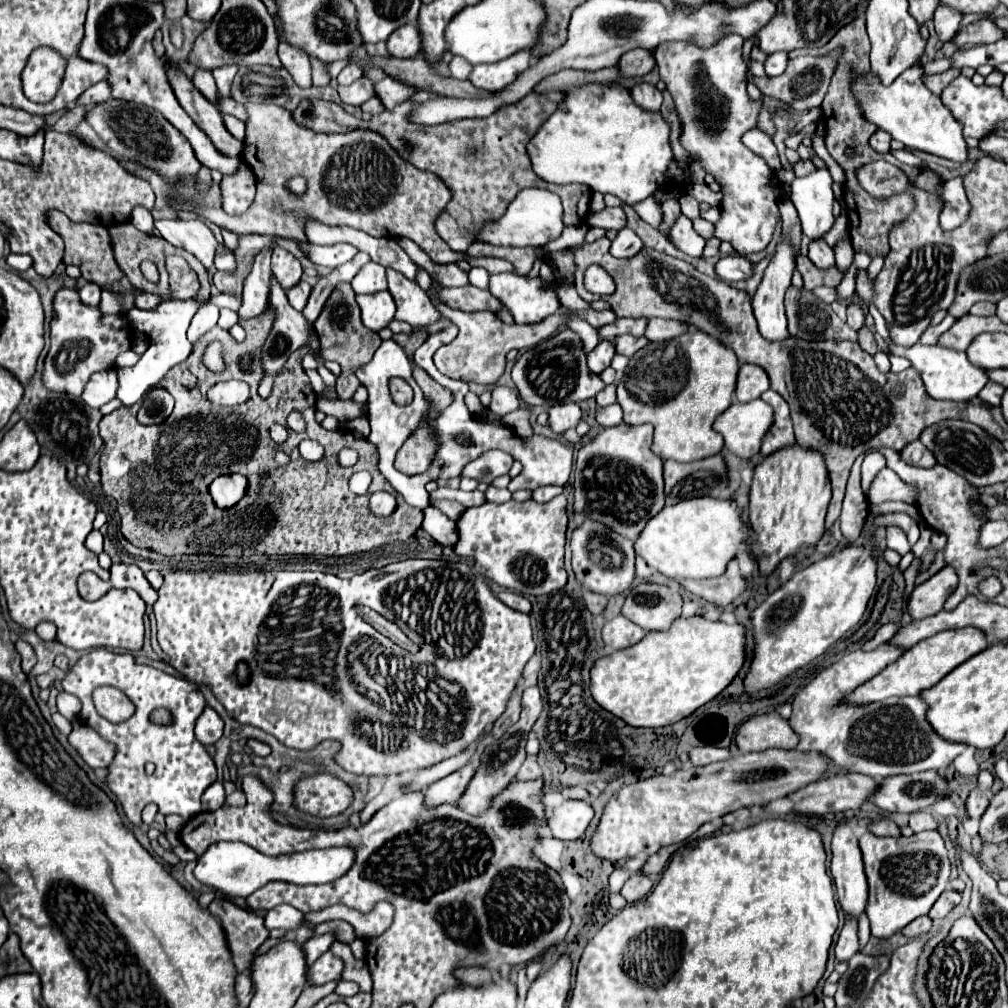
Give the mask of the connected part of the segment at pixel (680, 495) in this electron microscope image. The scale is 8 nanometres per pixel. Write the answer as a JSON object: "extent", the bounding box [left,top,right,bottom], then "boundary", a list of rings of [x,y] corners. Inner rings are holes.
{"extent":[664,454,728,504],"boundary":[[[722,454],[680,464],[676,460],[664,462],[666,504],[680,500],[712,496],[718,498],[728,488],[728,470]]]}

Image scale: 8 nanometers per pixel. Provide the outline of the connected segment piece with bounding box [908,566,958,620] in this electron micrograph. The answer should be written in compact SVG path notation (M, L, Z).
M944 566L924 584L918 584L908 600L908 612L912 618L922 620L938 614L944 608L948 596L956 590L958 576L952 566Z

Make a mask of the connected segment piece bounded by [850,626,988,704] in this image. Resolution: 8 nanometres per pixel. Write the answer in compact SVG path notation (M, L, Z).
M974 626L938 632L926 640L918 642L910 650L906 650L906 654L902 654L902 658L898 658L898 662L890 664L886 670L882 670L882 674L874 676L870 682L862 684L860 690L850 694L850 702L866 704L866 702L878 702L878 700L884 700L890 696L920 696L920 692L938 684L948 672L952 672L956 666L960 666L974 654L982 652L984 648L988 648L986 636L982 634L982 630L978 630Z

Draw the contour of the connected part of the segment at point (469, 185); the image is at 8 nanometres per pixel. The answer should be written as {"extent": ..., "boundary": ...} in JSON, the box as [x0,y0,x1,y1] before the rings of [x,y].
{"extent":[292,92,592,252],"boundary":[[[530,92],[526,98],[516,102],[514,106],[506,110],[498,110],[498,114],[490,118],[470,118],[470,120],[458,120],[458,122],[446,122],[442,126],[410,126],[406,122],[406,110],[410,106],[416,106],[412,102],[404,102],[394,106],[392,110],[384,110],[376,116],[372,116],[370,122],[364,122],[362,118],[354,118],[350,112],[346,112],[340,104],[326,102],[326,100],[302,100],[298,108],[292,112],[292,118],[298,126],[304,126],[312,132],[324,132],[324,134],[342,134],[350,130],[372,130],[380,134],[402,160],[414,164],[418,170],[426,170],[436,174],[452,192],[450,204],[442,210],[442,214],[434,222],[438,236],[450,246],[452,250],[464,252],[468,242],[466,234],[460,232],[462,226],[486,222],[486,218],[500,218],[508,204],[512,202],[512,196],[516,196],[520,190],[536,186],[552,190],[560,196],[564,206],[564,224],[574,226],[585,221],[589,211],[592,190],[584,190],[582,184],[550,184],[542,182],[532,170],[530,162],[526,158],[526,142],[534,136],[534,130],[550,118],[550,114],[558,108],[562,102],[562,92]]]}

